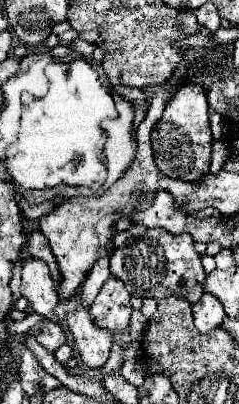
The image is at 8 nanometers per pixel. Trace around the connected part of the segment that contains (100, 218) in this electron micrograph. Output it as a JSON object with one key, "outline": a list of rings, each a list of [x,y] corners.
{"outline":[[[152,94],[148,96],[150,100],[150,108],[146,118],[142,120],[142,124],[136,130],[136,142],[138,142],[138,154],[136,160],[130,164],[130,168],[124,172],[124,176],[114,182],[104,194],[100,196],[90,196],[90,198],[72,198],[66,200],[62,206],[56,206],[48,216],[42,216],[38,220],[38,228],[40,232],[46,236],[48,246],[52,250],[52,254],[58,260],[58,268],[60,268],[60,284],[58,284],[58,298],[66,300],[70,296],[74,296],[80,286],[84,284],[84,280],[88,278],[92,266],[104,258],[104,256],[112,256],[114,252],[114,244],[110,242],[116,236],[116,222],[120,218],[124,218],[126,214],[132,212],[140,212],[146,210],[154,198],[158,188],[158,178],[160,178],[160,170],[154,164],[152,158],[152,146],[150,146],[150,130],[152,126],[158,122],[166,102],[170,100],[170,94]]]}

